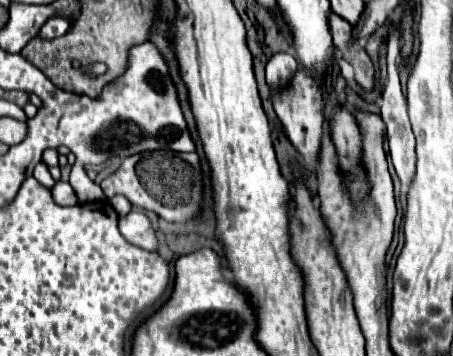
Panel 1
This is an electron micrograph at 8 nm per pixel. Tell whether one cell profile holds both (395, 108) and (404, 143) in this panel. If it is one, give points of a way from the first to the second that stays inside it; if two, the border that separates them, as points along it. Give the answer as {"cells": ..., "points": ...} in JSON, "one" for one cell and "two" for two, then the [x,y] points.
{"cells":"one","points":[[400,126]]}

